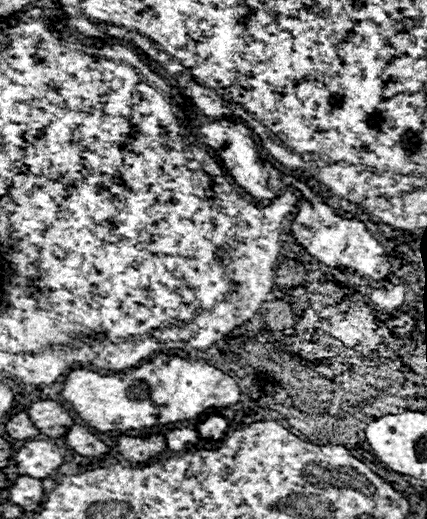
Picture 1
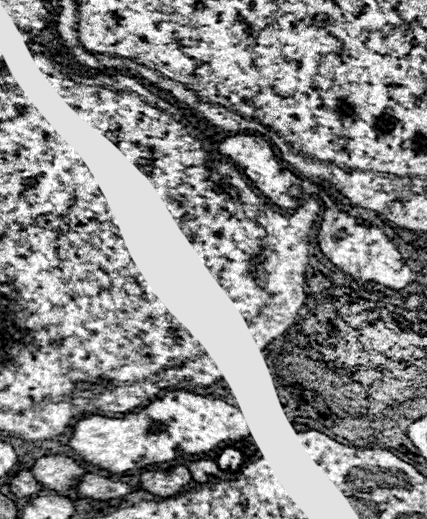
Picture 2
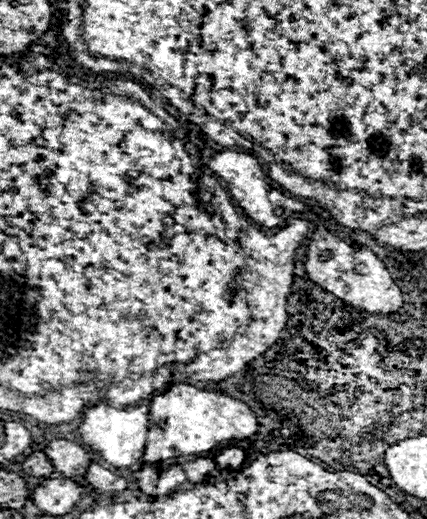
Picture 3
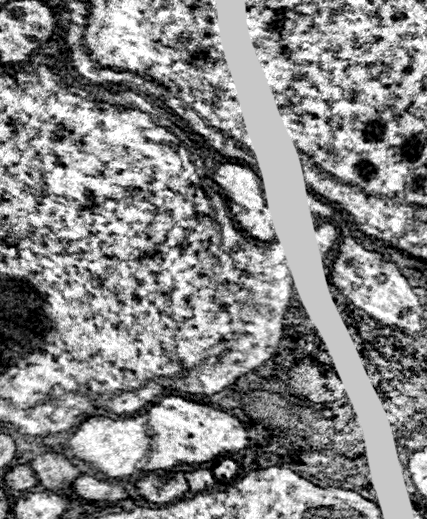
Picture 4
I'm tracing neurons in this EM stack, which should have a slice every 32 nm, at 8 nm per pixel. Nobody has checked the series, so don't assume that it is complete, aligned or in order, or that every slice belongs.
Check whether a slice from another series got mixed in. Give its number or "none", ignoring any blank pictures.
none

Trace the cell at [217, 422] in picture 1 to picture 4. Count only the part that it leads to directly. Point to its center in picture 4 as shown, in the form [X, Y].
[227, 470]

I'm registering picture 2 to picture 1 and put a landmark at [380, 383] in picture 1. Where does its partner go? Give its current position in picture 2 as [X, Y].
[415, 384]

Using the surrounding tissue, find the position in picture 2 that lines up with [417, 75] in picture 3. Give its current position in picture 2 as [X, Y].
[418, 53]

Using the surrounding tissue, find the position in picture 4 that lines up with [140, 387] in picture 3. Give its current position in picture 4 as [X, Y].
[134, 398]

